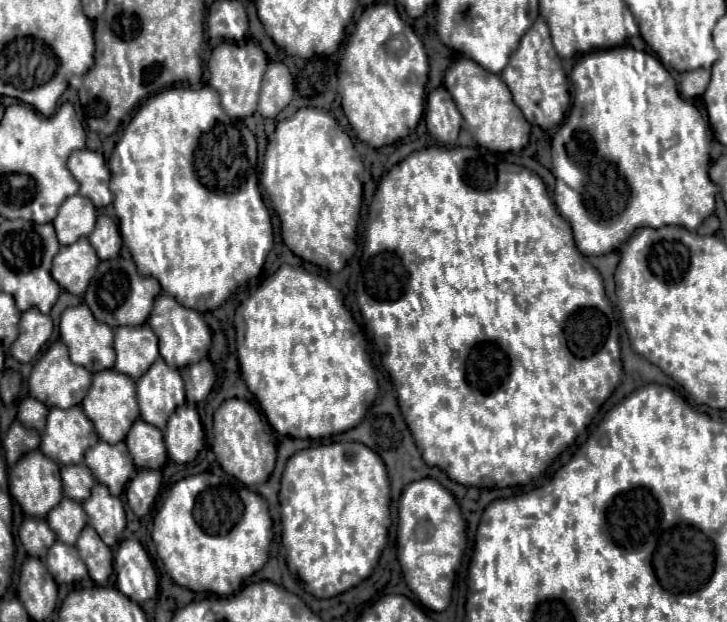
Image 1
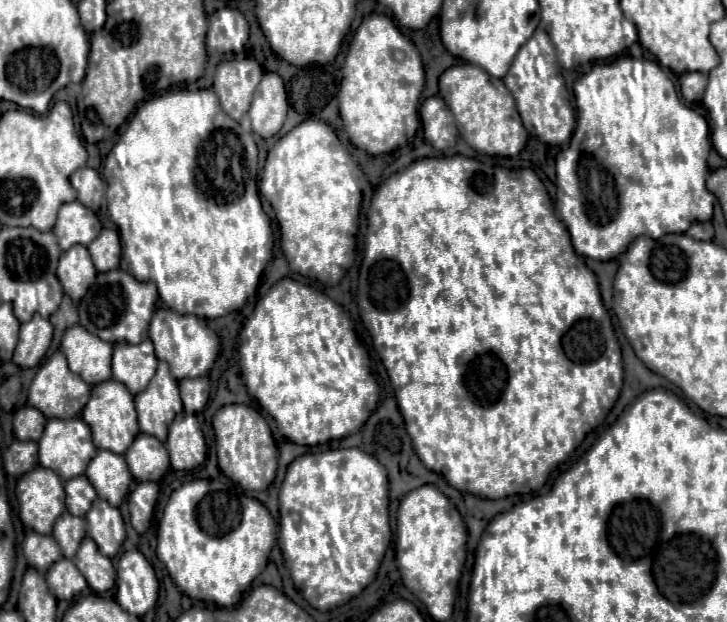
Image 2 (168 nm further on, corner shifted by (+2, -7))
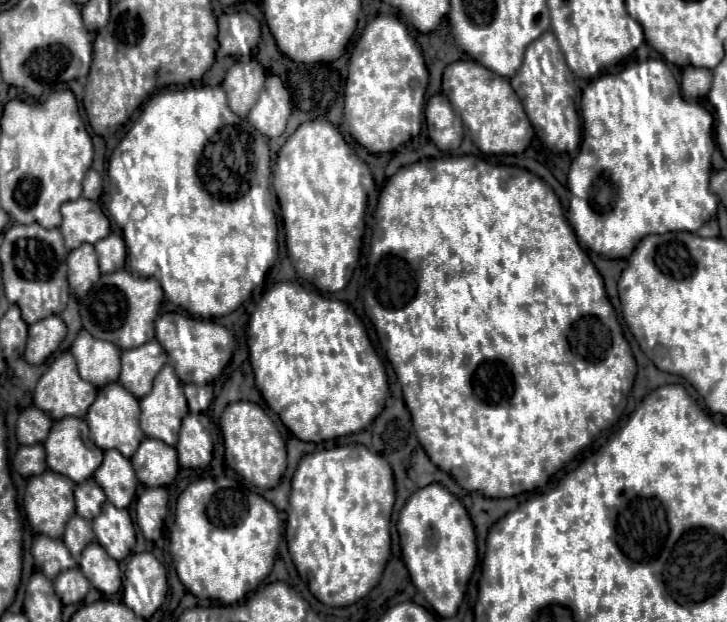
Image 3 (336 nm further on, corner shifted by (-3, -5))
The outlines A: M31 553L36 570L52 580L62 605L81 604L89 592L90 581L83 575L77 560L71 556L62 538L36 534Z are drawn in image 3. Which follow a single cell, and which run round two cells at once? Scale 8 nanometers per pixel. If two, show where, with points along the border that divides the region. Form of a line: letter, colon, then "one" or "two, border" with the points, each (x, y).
A: two, border (76, 565), (64, 568), (52, 580)

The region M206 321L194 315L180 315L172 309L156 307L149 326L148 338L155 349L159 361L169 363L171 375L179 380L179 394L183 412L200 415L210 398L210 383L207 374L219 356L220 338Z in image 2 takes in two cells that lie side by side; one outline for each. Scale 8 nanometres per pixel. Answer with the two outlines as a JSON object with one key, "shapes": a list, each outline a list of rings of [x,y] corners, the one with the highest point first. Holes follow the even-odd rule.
{"shapes":[[[[156,307],[149,326],[148,338],[159,361],[169,363],[171,375],[176,380],[197,379],[207,376],[220,352],[220,338],[206,321],[194,315],[180,315],[172,309]]],[[[207,376],[197,379],[179,380],[179,394],[183,403],[183,412],[200,415],[210,398],[210,383]]]]}

